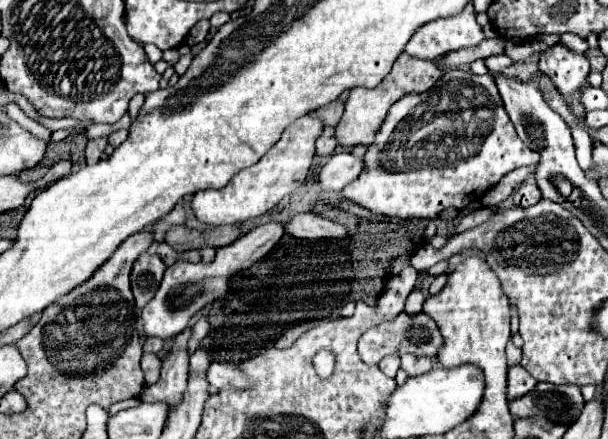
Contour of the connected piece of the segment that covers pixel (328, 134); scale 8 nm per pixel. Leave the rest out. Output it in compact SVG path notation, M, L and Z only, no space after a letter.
M326 126L324 132L320 134L320 138L316 140L316 156L320 156L320 158L328 158L330 154L334 154L334 148L336 148L334 128Z

